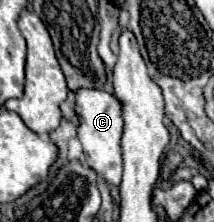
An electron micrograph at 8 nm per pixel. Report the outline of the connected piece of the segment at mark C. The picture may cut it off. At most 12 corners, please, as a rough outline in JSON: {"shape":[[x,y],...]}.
{"shape":[[75,92],[87,164],[119,186],[123,102]]}

